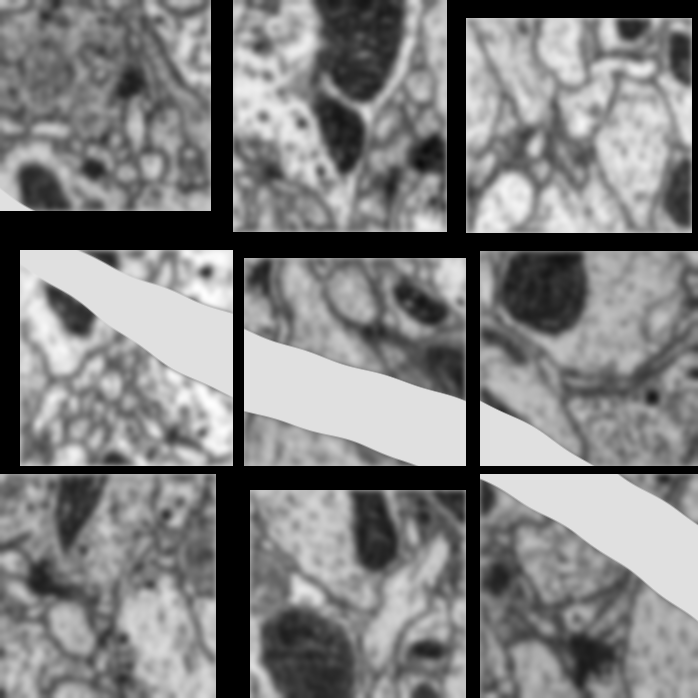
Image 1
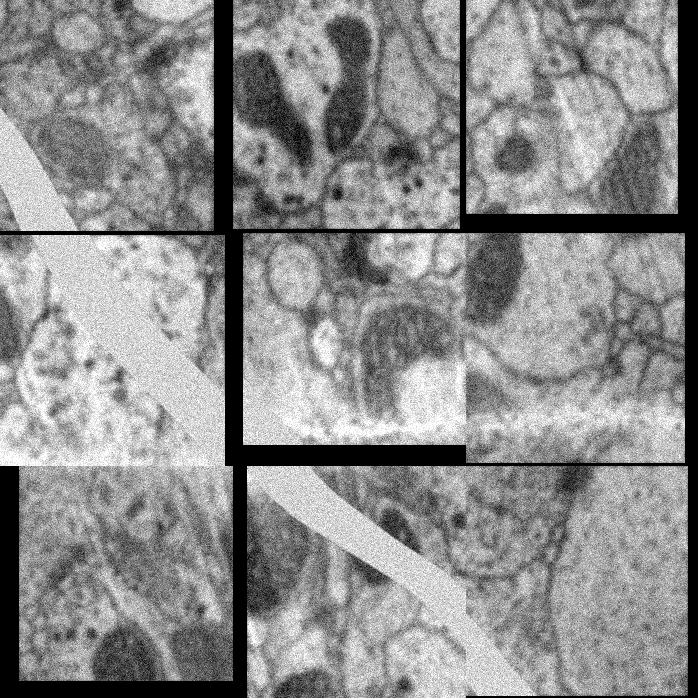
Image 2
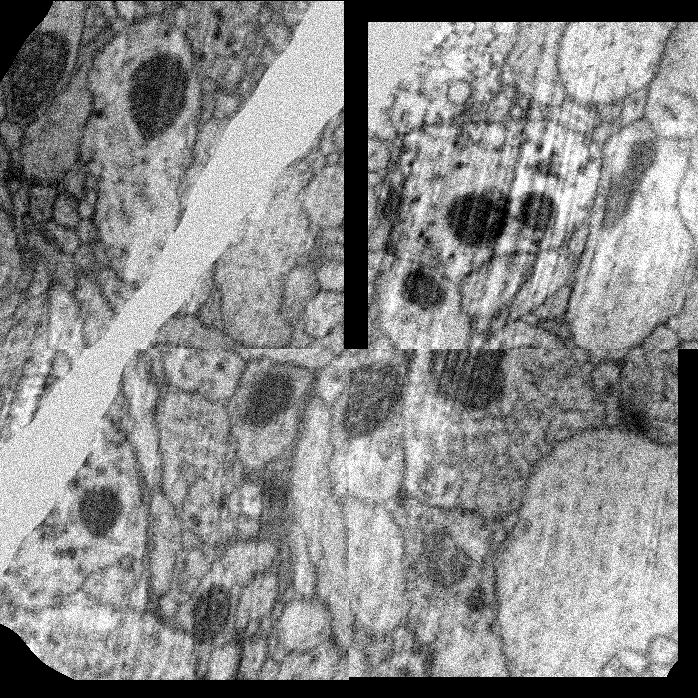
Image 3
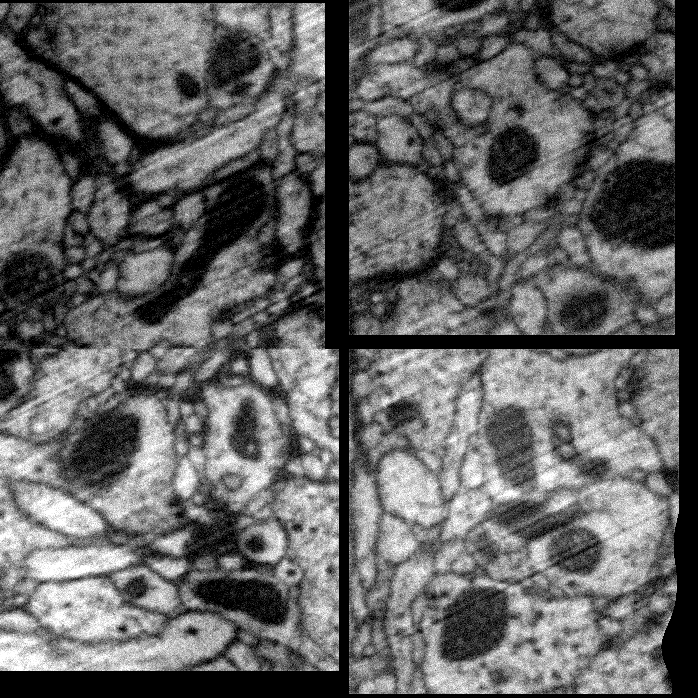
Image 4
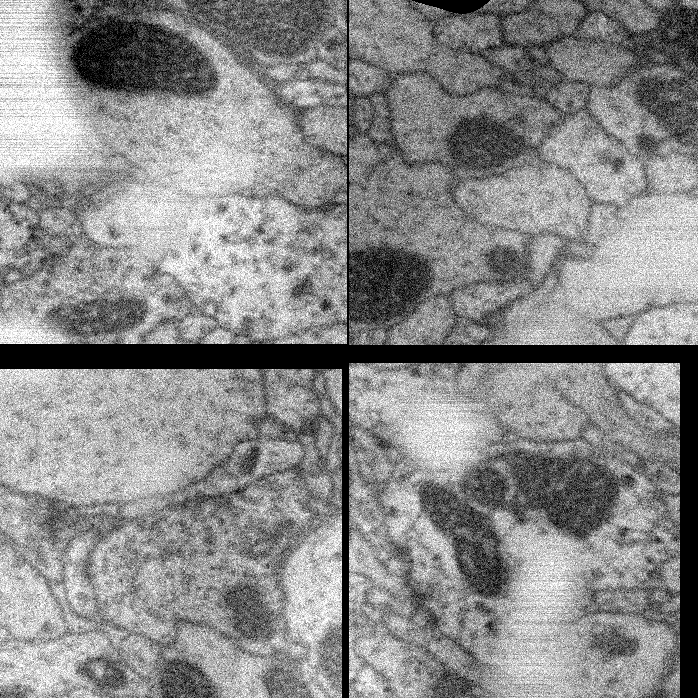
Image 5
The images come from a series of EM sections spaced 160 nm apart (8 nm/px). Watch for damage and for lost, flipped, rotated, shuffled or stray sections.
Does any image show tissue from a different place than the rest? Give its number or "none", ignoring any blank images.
4

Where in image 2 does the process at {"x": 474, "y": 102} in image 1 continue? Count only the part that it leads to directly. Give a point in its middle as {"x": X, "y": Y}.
{"x": 403, "y": 94}

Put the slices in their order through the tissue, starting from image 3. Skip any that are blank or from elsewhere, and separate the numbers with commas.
3, 2, 5, 1

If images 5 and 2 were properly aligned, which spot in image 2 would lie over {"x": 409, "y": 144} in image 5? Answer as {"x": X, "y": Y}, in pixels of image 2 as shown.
{"x": 629, "y": 289}

